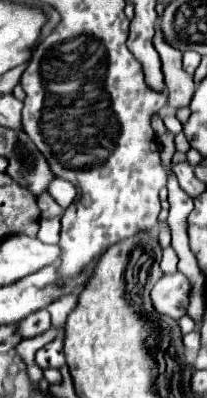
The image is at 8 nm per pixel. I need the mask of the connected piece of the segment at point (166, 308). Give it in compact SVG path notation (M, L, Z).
M181 273L163 275L163 279L157 281L153 287L153 305L157 311L179 319L185 315L189 305L189 293L191 293L191 281Z

